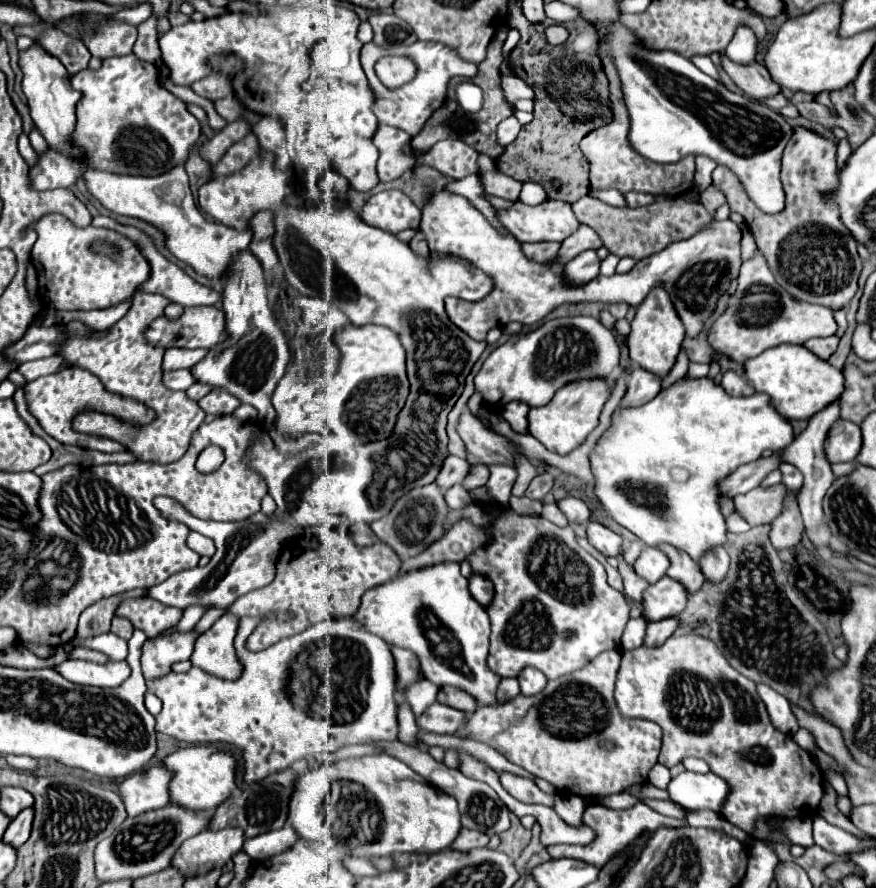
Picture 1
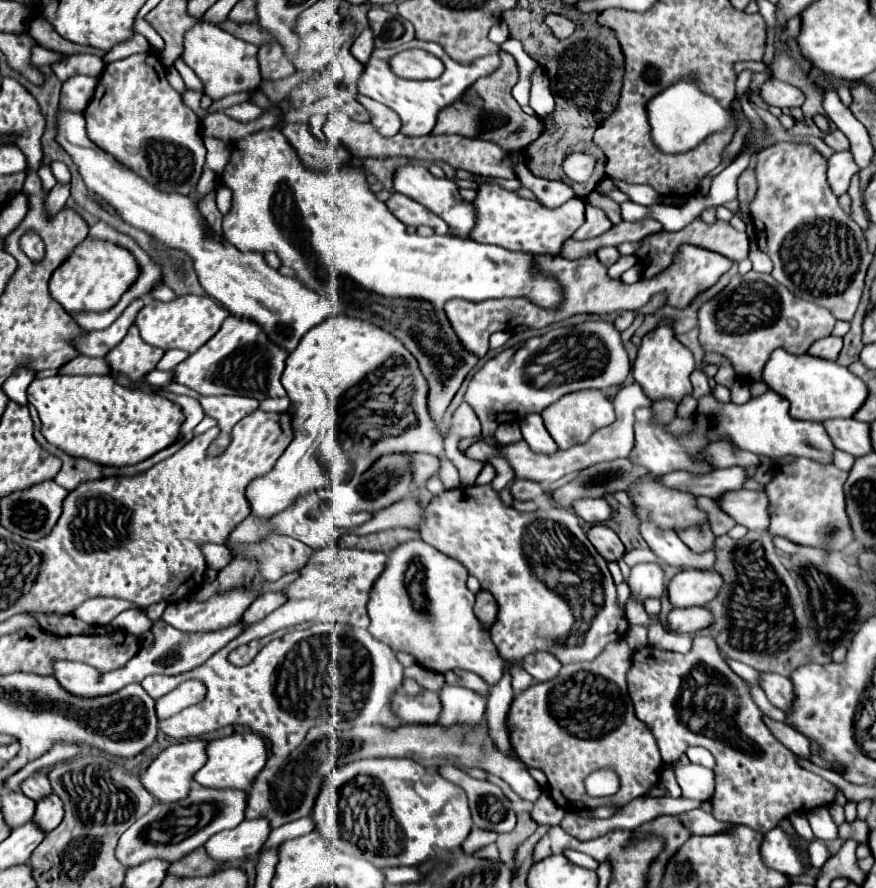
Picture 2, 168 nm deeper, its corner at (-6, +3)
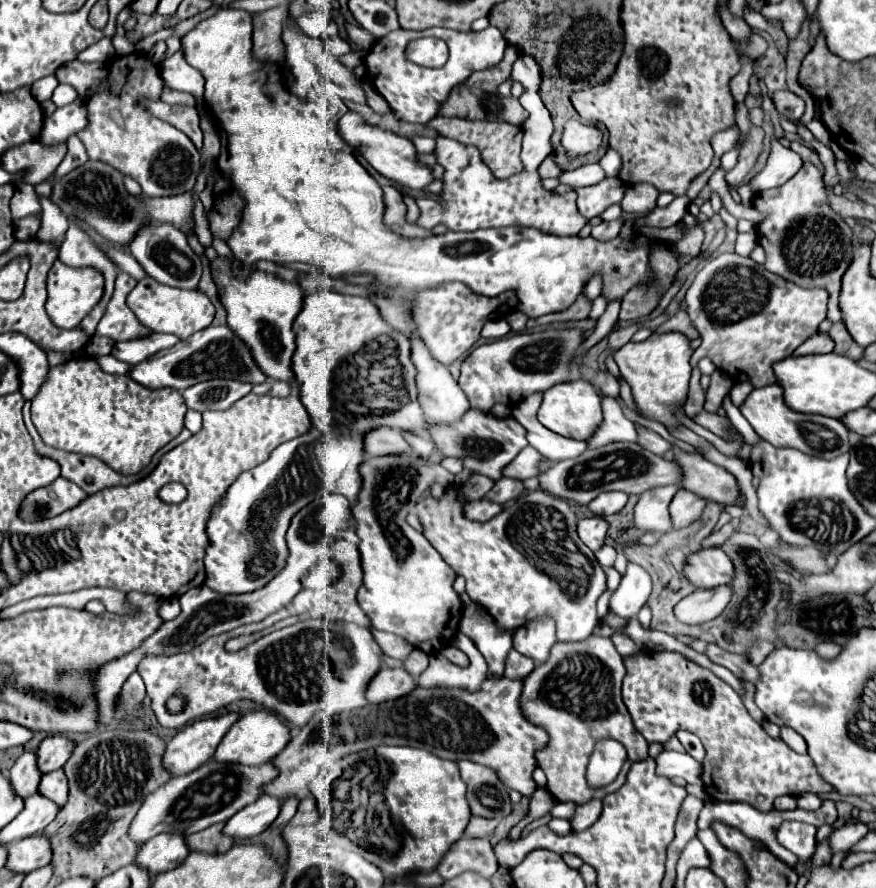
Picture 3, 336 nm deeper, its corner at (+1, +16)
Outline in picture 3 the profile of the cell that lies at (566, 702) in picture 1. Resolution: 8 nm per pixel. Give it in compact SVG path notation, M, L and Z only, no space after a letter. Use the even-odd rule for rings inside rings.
M589 636L589 640L577 644L557 642L545 664L537 666L525 680L521 692L523 716L547 730L549 742L545 748L535 752L537 764L547 774L547 790L559 802L579 802L585 804L593 798L603 800L607 794L623 786L631 762L647 758L647 740L637 732L623 700L621 700L621 680L625 676L625 666L621 654L615 650L611 638ZM613 738L627 748L627 762L623 764L617 780L605 788L591 790L585 780L585 768L591 750L597 740Z

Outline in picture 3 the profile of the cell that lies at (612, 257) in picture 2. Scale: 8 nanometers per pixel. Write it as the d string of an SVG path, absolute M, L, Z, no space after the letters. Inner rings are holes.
M611 220L611 222L601 222L599 226L595 226L593 230L591 230L591 236L595 238L595 240L613 240L613 238L617 238L617 234L619 234L619 230L621 230L621 220Z

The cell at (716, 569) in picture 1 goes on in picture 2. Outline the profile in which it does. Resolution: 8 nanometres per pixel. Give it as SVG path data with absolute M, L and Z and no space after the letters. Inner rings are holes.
M692 525L688 529L680 529L678 537L690 547L694 553L704 553L708 549L714 549L714 533L710 531L710 525Z

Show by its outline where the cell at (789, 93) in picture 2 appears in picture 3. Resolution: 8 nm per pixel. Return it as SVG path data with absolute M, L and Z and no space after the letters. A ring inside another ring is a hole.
M777 90L773 94L773 102L775 102L775 108L779 110L779 114L783 114L789 120L799 120L803 116L805 102L791 90Z

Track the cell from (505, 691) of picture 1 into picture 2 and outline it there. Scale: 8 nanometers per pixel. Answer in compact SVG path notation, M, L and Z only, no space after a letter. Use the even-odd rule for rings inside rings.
M512 665L510 667L510 673L512 673L512 687L514 687L514 693L520 695L524 689L528 689L534 681L532 681L532 675L526 673L522 669L522 665Z

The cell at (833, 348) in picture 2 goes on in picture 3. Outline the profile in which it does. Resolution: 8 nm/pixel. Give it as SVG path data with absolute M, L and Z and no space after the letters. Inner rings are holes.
M817 332L813 334L809 340L805 340L793 354L795 356L803 356L803 354L827 354L833 352L833 340L827 332Z

